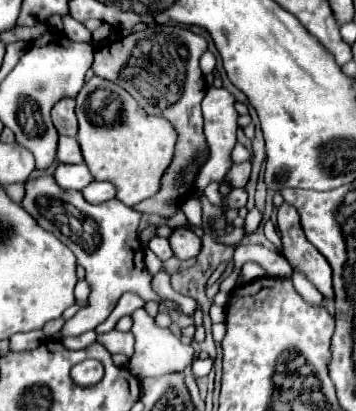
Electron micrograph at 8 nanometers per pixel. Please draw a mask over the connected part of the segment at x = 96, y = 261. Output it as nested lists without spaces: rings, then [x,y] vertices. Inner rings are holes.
[[[53,176],[27,180],[25,190],[27,194],[21,206],[41,224],[41,228],[53,232],[65,246],[73,250],[73,254],[77,256],[77,262],[85,268],[85,280],[91,286],[87,306],[81,312],[77,312],[71,320],[65,322],[61,330],[63,336],[79,336],[87,330],[95,330],[95,326],[109,316],[111,308],[117,304],[123,292],[135,292],[143,300],[159,300],[167,310],[177,308],[177,304],[163,300],[153,292],[151,274],[147,272],[147,266],[143,264],[143,260],[135,260],[137,250],[139,252],[143,250],[137,234],[137,226],[141,218],[139,212],[131,210],[129,206],[121,204],[115,198],[103,204],[89,204],[87,200],[83,200],[81,192],[59,188]],[[47,198],[55,198],[55,200],[47,200]]]

